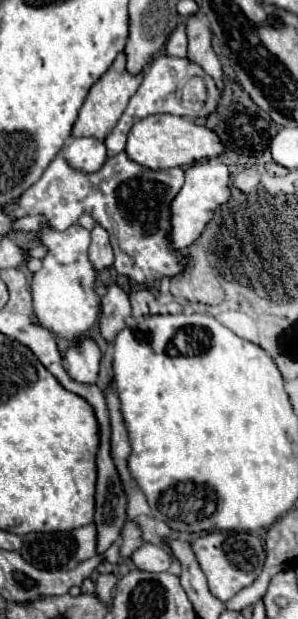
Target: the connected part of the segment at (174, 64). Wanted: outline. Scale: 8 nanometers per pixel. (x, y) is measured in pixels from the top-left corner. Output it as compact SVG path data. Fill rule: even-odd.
M160 55L160 57L156 57L156 59L148 65L148 69L146 69L146 73L144 73L144 79L142 79L142 85L138 87L136 95L130 99L130 103L128 103L126 111L122 113L118 125L116 125L116 127L112 129L112 133L106 137L104 143L106 143L106 149L108 149L108 157L114 157L114 155L118 155L120 151L124 151L124 141L128 139L128 129L132 129L132 125L134 125L136 121L142 121L144 117L148 117L148 115L158 115L158 113L182 115L182 117L192 115L188 109L184 109L184 107L180 105L180 85L182 85L186 79L190 79L192 75L202 77L202 79L206 81L206 87L208 87L208 99L202 103L202 117L210 117L212 113L216 113L216 107L218 107L218 101L220 101L220 95L222 95L220 89L218 89L218 85L216 85L216 81L214 81L212 77L208 77L208 75L204 73L204 69L200 69L200 65L188 61L186 57Z

